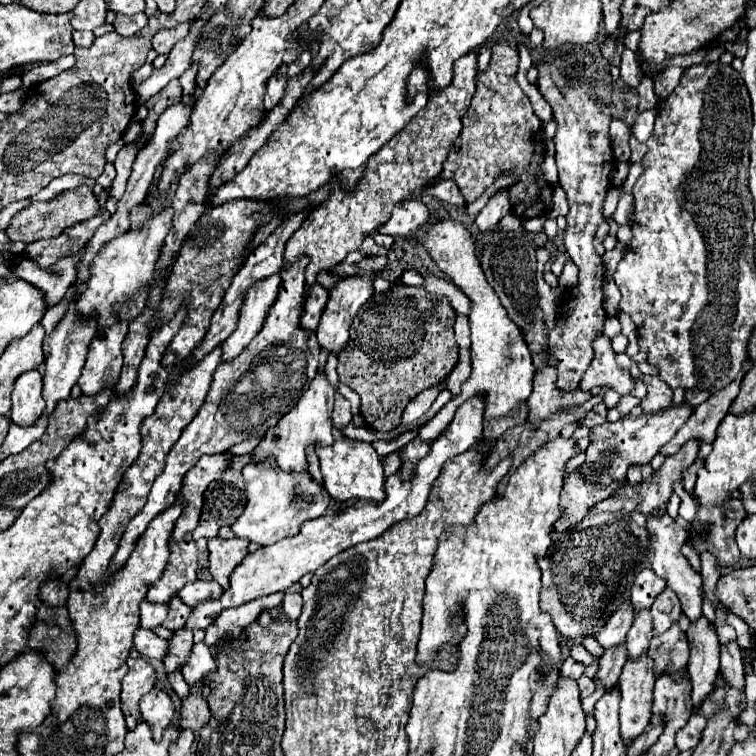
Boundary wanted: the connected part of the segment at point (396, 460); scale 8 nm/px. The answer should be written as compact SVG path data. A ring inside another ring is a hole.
M397 450L387 455L386 460L383 462L385 479L395 474L400 467L401 459L399 451Z

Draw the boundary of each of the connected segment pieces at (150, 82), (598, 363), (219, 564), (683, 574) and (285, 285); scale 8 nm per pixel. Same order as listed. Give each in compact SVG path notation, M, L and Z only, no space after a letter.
M196 20L192 22L190 26L190 34L188 34L188 40L176 44L176 48L168 54L168 60L166 64L160 68L160 70L154 70L152 76L142 82L138 86L138 102L144 104L148 98L152 98L162 86L166 86L172 78L180 78L182 72L186 68L190 68L192 64L192 54L194 54L194 46L200 38L200 32L202 28L208 24L208 20Z
M606 336L596 338L596 342L594 342L594 360L592 360L588 372L584 374L584 378L580 380L578 388L588 392L594 386L612 388L620 396L630 394L632 388L634 388L630 372L618 368L616 360L614 360L614 350L612 350L610 340Z
M210 538L208 540L208 552L210 552L208 570L222 588L228 588L230 574L246 558L248 544L250 544L248 540L240 540L240 538L230 538L230 540Z
M668 514L666 516L654 516L648 522L648 528L652 528L652 556L648 556L652 570L656 576L664 578L668 588L674 590L680 598L682 612L688 616L690 622L696 622L702 616L702 574L696 572L690 562L680 554L680 546L688 540L688 534L684 528L680 528Z
M300 258L292 268L280 270L282 288L276 298L276 304L272 306L272 312L268 312L268 320L262 332L252 340L252 344L248 344L248 348L242 352L240 358L232 362L222 362L216 368L204 406L194 416L194 420L184 428L180 440L174 444L172 452L168 454L166 468L154 480L146 506L128 524L124 540L120 542L120 552L116 552L116 560L112 560L112 568L120 568L120 564L128 560L132 544L136 544L136 536L144 532L152 516L156 516L160 510L168 508L174 502L184 474L200 460L200 456L222 454L230 446L242 440L264 436L266 430L274 428L276 422L298 404L300 396L314 380L318 370L320 346L316 342L316 334L300 326L306 264L308 262Z

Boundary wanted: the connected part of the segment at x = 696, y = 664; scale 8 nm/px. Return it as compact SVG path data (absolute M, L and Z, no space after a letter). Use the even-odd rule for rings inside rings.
M698 620L698 624L690 624L686 632L690 644L692 644L692 664L688 664L688 676L692 682L692 706L698 710L702 702L708 698L708 694L716 688L716 678L720 670L720 642L716 636L716 630L708 624L708 620Z

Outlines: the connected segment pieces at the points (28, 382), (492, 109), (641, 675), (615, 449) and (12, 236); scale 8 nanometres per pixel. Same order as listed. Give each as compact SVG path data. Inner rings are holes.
M38 370L24 372L14 382L10 418L20 426L28 426L42 414L42 410L44 410L42 374Z
M500 40L492 48L492 60L490 66L478 76L476 92L472 96L472 104L462 116L462 132L452 146L452 152L448 154L448 160L444 162L442 178L456 180L460 192L464 198L478 198L482 196L498 178L504 176L516 176L518 180L508 186L508 196L512 204L512 214L520 220L528 220L534 216L542 216L552 208L552 186L542 174L542 162L544 162L544 124L536 116L528 96L522 92L522 88L516 82L516 70L518 70L518 46L514 40Z
M648 656L640 660L628 660L620 674L620 730L622 740L630 742L640 736L652 716L652 702L654 702L654 666Z
M688 404L670 406L658 414L642 414L638 418L624 416L616 422L604 422L590 430L590 446L586 450L586 460L580 466L584 482L594 484L596 488L612 488L612 496L620 494L626 486L626 472L634 464L648 464L658 450L674 438L678 428L690 418L692 408Z
M80 186L80 188L74 188L74 190L64 190L54 200L34 202L34 204L26 206L24 210L20 210L12 218L10 226L6 228L6 236L12 242L20 240L24 244L30 244L30 242L36 242L36 240L42 240L42 238L52 238L52 236L58 236L60 232L64 232L66 228L70 228L72 224L78 224L78 222L92 218L96 214L96 210L98 210L98 198L94 196L92 188Z

